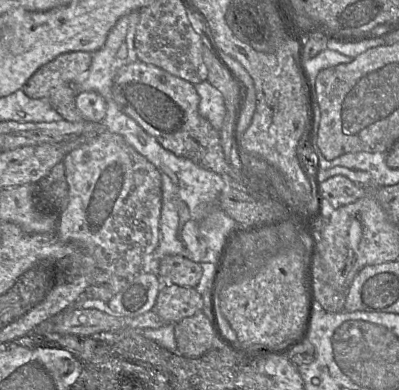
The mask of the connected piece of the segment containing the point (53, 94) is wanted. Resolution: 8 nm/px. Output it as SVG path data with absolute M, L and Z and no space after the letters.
M68 52L41 66L25 83L23 91L33 99L45 99L63 120L79 122L83 117L76 107L77 83L89 71L93 53Z

